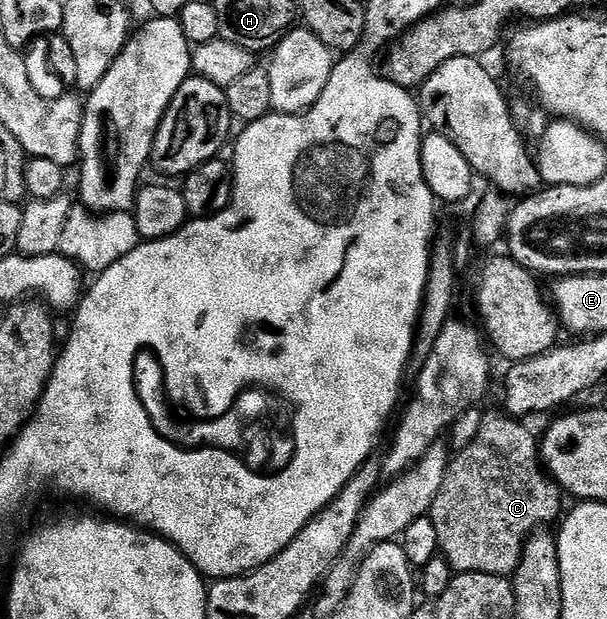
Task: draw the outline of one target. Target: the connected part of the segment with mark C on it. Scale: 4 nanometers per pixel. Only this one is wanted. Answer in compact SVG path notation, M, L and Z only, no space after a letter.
M501 414L502 416L490 416L478 428L478 433L474 436L474 441L463 450L459 456L455 455L450 461L449 468L444 474L444 482L440 486L440 490L436 494L436 498L432 502L428 519L436 526L436 534L438 535L438 547L441 555L446 557L450 567L455 573L460 572L479 572L480 574L492 574L493 576L509 577L518 568L518 563L522 561L522 551L527 540L539 531L543 526L550 526L554 519L557 521L563 515L564 507L562 508L562 499L564 493L553 480L550 479L541 459L540 459L540 444L534 436L525 428L521 419L515 418L509 414Z

